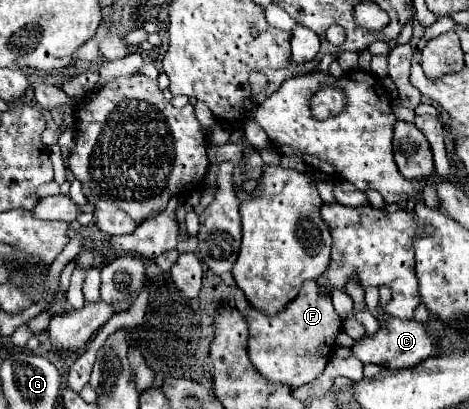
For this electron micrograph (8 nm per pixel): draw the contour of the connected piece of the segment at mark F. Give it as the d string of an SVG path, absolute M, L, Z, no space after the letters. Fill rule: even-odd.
M305 281L299 295L275 315L267 315L249 307L245 315L249 323L249 359L253 367L269 381L301 387L315 381L335 349L335 337L341 331L339 315L333 309L327 291L317 281Z

